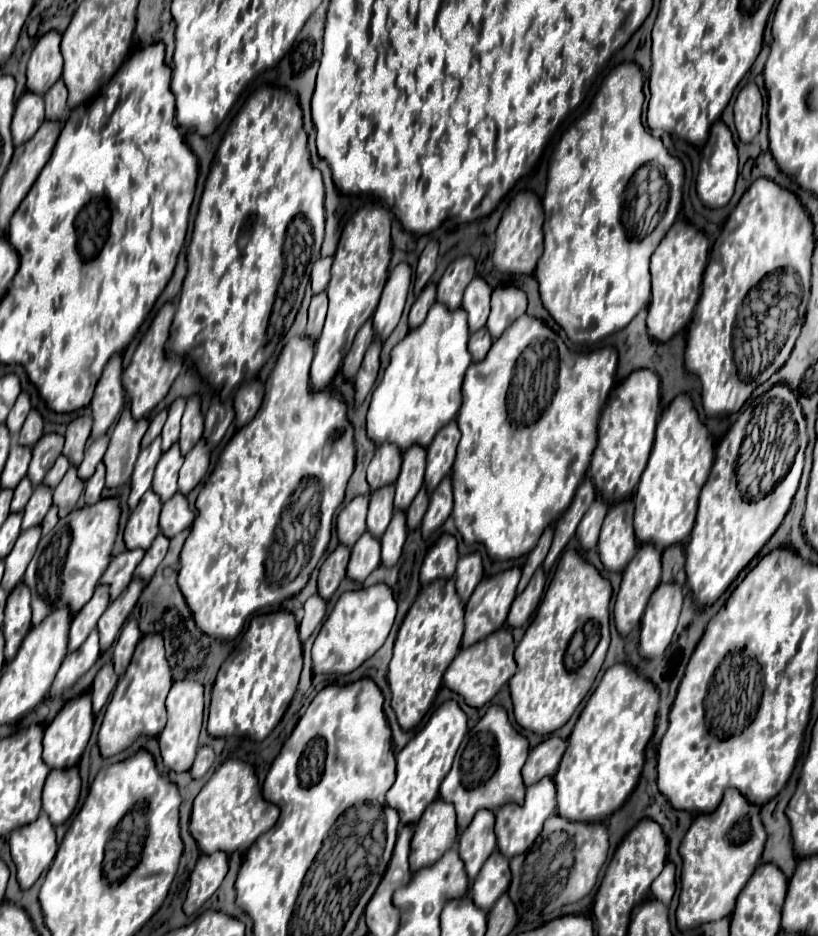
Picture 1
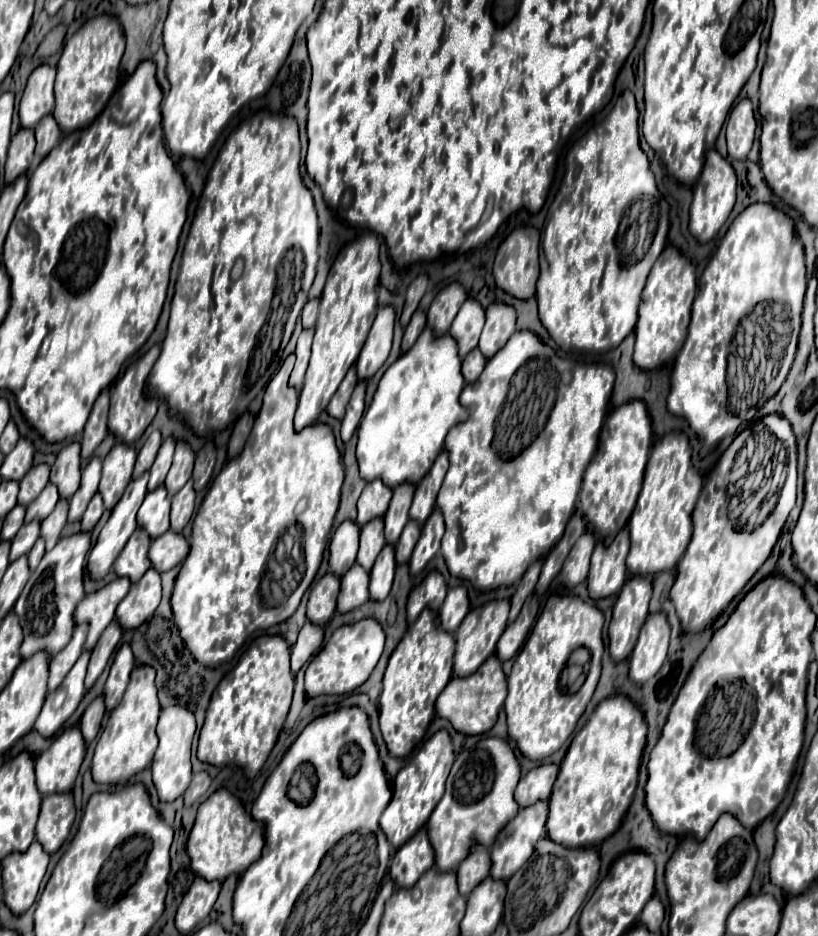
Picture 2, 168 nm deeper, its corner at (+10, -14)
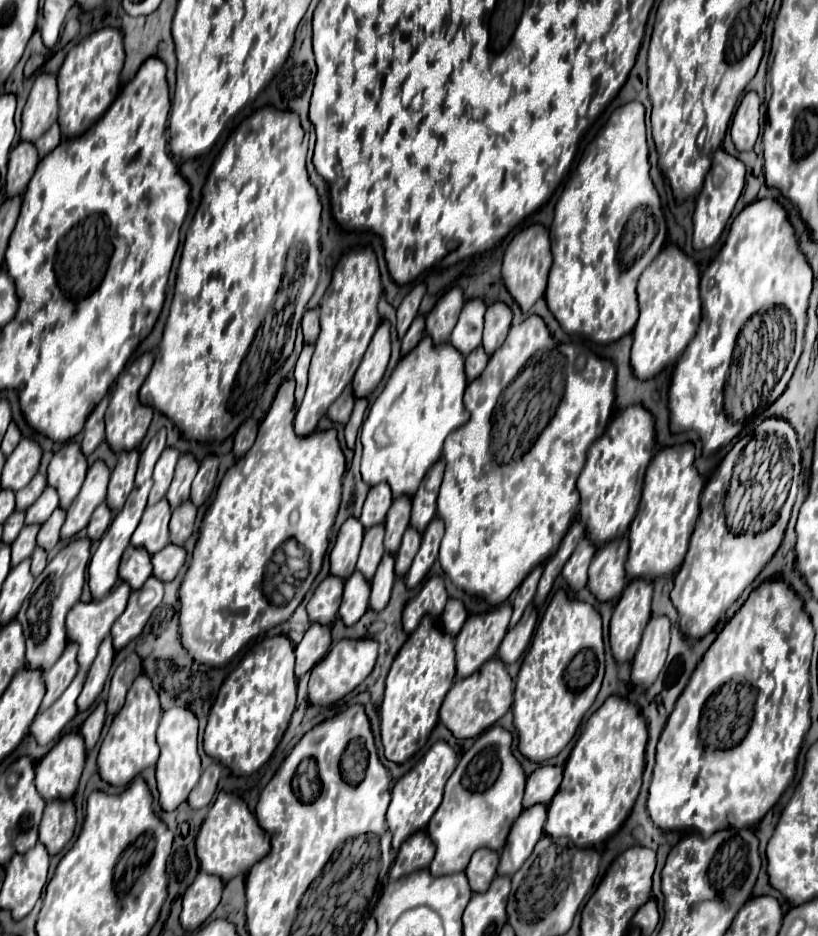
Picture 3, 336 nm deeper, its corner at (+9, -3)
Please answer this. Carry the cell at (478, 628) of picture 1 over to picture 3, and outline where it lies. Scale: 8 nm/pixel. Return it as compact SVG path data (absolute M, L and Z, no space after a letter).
M508 603L480 615L470 615L456 635L456 679L464 679L478 671L482 663L492 659L504 639L510 623L512 607Z

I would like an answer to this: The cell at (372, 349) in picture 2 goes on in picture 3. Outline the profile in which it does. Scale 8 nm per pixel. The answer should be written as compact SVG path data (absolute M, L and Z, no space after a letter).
M384 319L378 325L378 329L370 341L370 349L366 349L366 357L362 359L362 363L354 375L352 387L354 387L356 397L366 397L368 393L372 393L376 389L376 385L384 377L388 359L390 359L390 323Z

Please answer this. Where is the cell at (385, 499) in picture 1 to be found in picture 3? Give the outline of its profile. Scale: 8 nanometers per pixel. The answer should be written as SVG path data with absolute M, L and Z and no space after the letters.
M374 525L374 527L366 529L356 569L358 569L368 581L374 577L374 571L376 571L376 567L378 567L378 561L380 561L382 555L384 555L384 545L382 545L382 541L384 541L384 525Z

